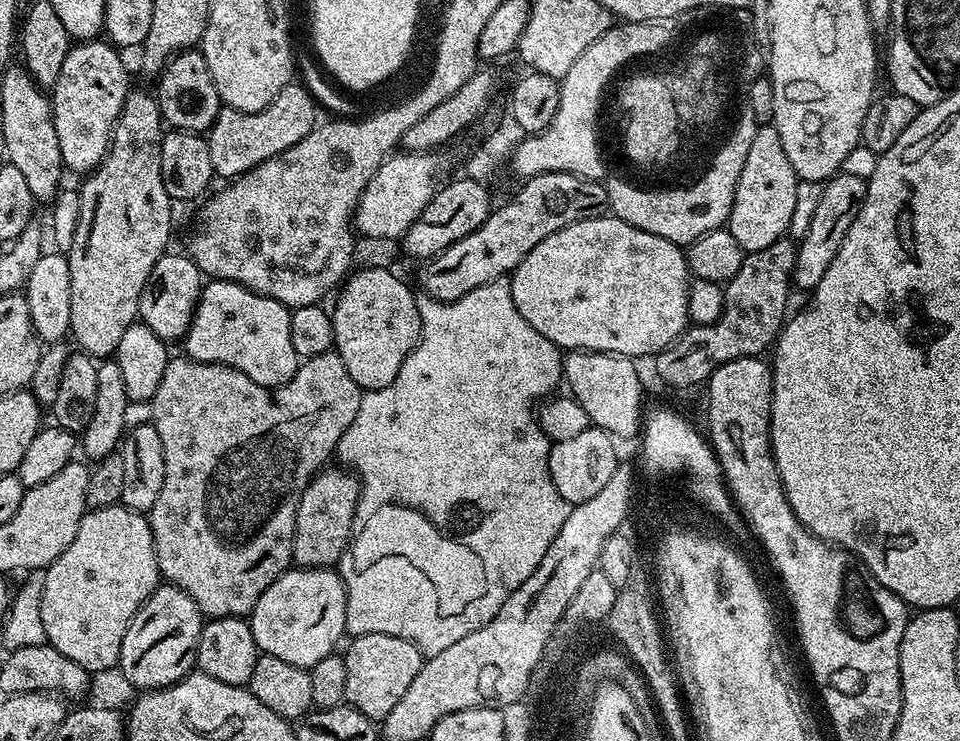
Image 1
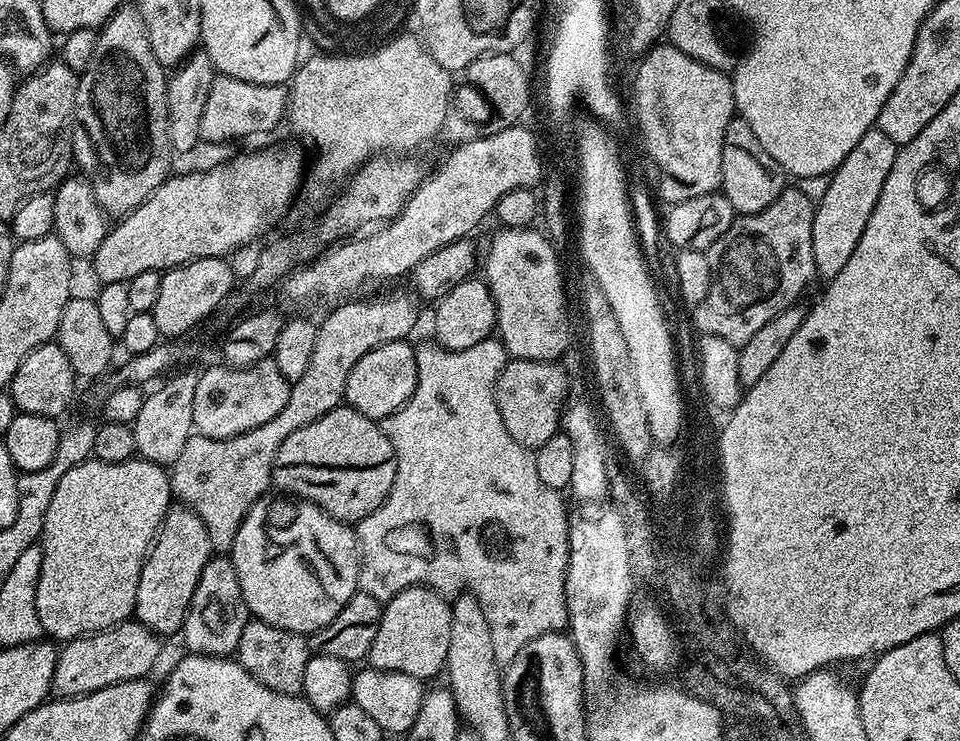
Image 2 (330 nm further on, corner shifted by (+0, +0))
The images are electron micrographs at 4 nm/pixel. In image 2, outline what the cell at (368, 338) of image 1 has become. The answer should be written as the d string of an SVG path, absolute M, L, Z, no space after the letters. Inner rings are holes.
M408 340L386 342L370 354L358 358L354 370L350 370L344 398L347 407L358 414L377 422L383 422L387 416L394 414L414 394L418 366L416 365L416 349Z

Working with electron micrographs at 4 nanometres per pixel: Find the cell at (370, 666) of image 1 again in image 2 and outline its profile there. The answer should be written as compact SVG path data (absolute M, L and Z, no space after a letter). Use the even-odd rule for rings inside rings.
M407 588L383 605L384 613L366 660L383 672L401 672L425 682L445 671L450 650L452 605L435 588Z

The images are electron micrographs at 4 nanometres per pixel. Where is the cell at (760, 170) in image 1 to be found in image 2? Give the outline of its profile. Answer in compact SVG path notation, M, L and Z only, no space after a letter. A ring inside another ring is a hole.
M733 118L724 131L724 149L722 150L722 174L720 175L720 188L730 206L738 214L749 216L755 212L766 210L774 198L783 192L786 187L786 173L766 149L762 142L754 138L754 130L746 126L746 122Z

